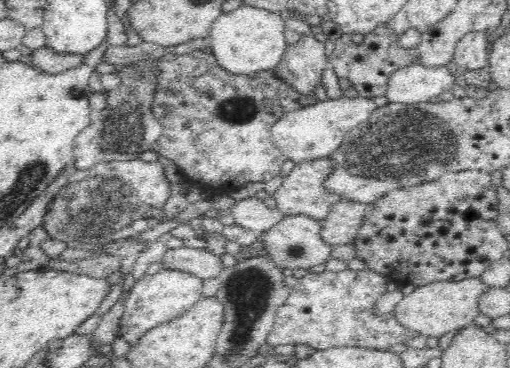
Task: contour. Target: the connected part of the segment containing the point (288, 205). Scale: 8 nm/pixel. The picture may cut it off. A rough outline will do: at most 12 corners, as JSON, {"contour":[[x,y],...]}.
{"contour":[[330,157],[297,163],[273,195],[286,216],[319,221],[343,201],[324,187]]}

